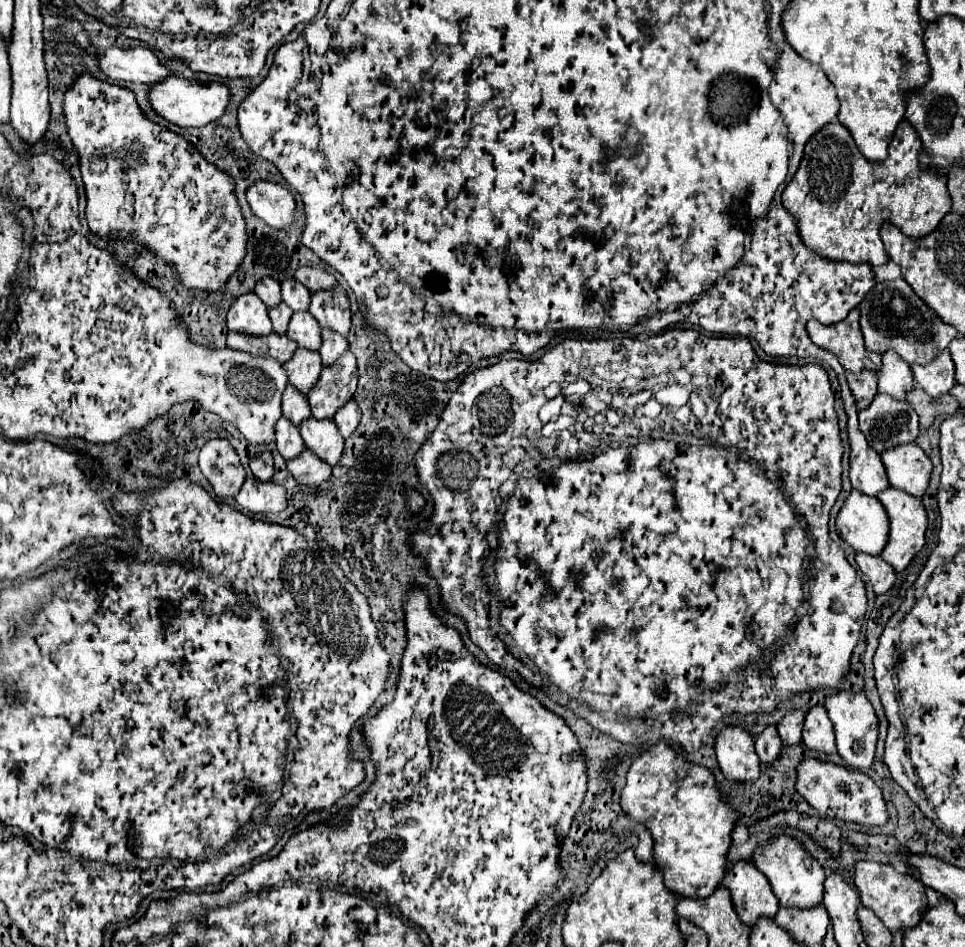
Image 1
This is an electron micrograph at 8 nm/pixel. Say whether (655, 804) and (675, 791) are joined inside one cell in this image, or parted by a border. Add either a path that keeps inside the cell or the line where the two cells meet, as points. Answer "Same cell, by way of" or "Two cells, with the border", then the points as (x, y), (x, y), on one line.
Same cell, by way of (664, 795)

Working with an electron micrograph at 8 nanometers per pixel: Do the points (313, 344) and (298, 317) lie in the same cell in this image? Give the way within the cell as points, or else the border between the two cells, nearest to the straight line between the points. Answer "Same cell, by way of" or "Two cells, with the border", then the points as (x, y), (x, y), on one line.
Same cell, by way of (311, 334), (304, 326)

